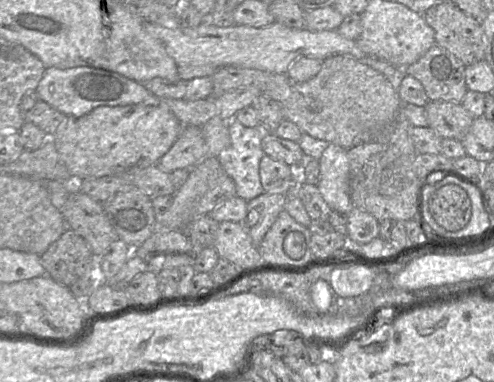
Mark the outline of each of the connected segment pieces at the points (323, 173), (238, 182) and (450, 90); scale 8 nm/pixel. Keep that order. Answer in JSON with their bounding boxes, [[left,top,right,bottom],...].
[[317,143,353,214],[217,118,264,202],[403,44,468,104]]

